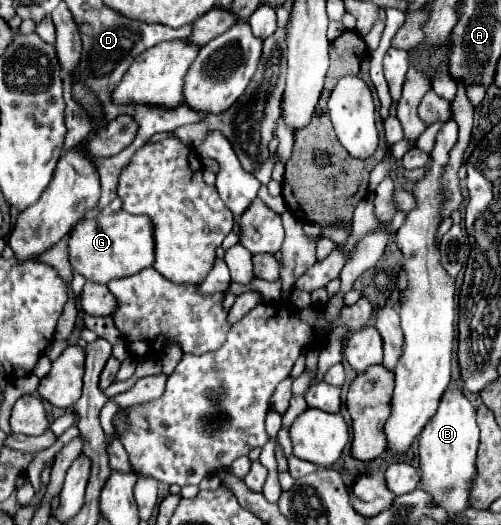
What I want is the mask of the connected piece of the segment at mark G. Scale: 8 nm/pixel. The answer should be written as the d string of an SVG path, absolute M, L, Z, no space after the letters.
M125 210L113 214L99 214L93 220L81 220L69 234L67 240L69 262L77 274L85 280L107 284L113 278L131 276L147 266L153 266L153 248L151 224L147 216L127 214Z

